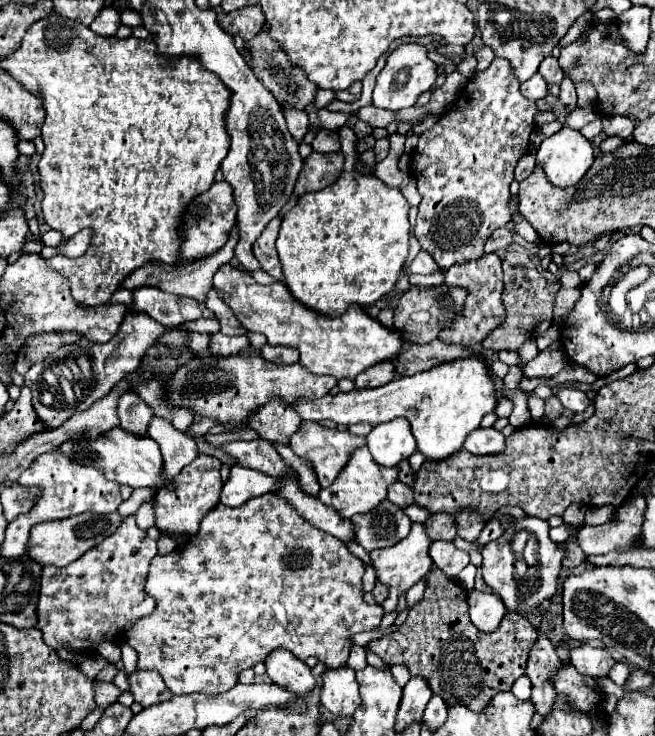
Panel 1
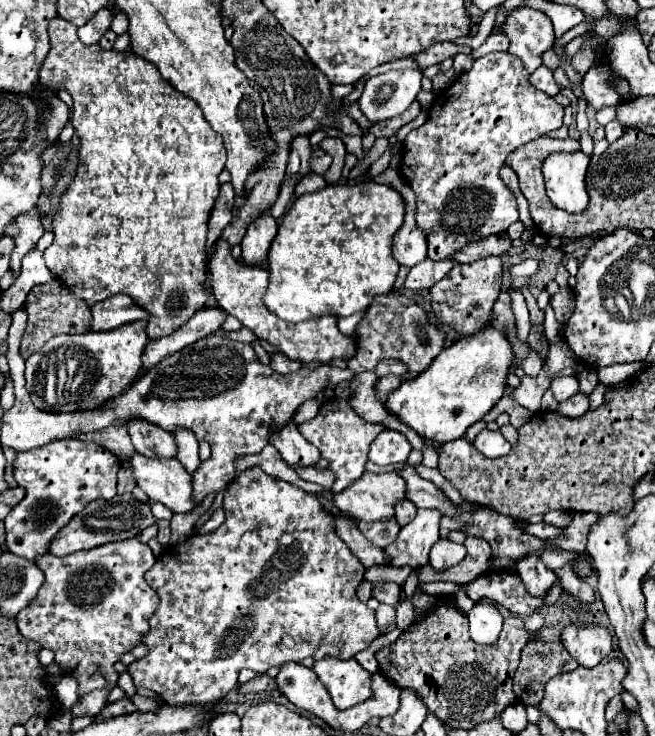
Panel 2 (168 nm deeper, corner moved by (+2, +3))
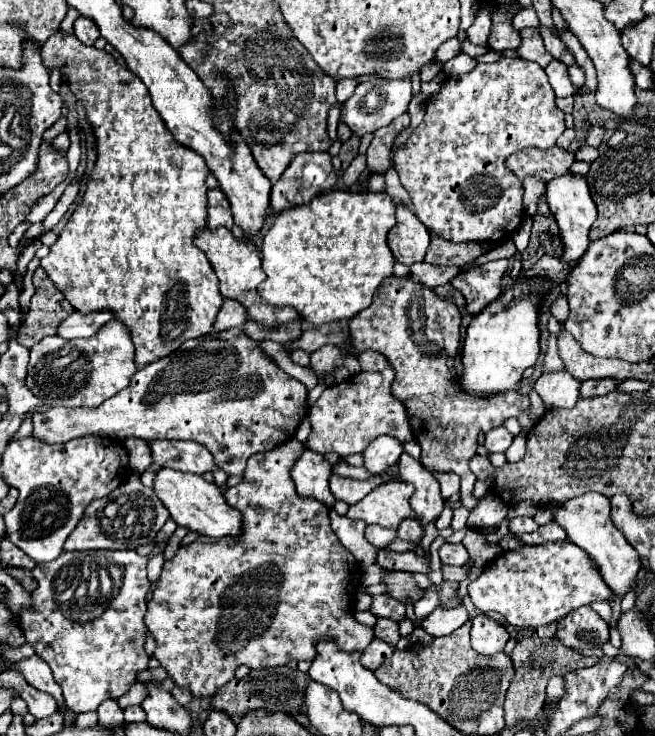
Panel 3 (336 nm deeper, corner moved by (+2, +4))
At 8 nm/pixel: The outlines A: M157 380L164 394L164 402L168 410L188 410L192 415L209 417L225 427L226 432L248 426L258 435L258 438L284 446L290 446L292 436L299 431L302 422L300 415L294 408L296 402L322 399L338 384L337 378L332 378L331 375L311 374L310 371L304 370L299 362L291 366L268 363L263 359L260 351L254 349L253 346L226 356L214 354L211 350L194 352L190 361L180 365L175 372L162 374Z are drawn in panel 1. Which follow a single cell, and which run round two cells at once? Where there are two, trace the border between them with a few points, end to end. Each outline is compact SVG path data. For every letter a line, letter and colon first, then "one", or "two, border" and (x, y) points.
A: two, border (293, 406), (278, 398), (270, 400), (249, 418), (248, 425)

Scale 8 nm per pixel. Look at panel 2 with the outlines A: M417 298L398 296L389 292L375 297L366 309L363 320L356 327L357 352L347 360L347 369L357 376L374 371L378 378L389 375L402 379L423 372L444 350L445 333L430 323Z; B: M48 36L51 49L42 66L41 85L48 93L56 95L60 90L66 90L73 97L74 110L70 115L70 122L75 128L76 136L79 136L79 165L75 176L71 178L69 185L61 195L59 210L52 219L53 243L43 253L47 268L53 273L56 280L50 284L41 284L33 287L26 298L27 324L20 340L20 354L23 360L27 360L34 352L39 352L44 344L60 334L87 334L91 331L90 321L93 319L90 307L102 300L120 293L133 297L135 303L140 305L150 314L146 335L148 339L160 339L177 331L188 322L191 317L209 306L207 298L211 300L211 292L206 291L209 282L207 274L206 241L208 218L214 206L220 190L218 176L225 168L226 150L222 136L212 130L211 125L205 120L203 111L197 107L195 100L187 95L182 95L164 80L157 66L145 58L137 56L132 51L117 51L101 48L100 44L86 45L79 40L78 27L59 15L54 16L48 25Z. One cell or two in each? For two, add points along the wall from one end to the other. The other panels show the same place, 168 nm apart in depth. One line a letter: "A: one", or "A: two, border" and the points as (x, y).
A: two, border (374, 370), (375, 366), (382, 359), (400, 359), (407, 367), (408, 376)
B: two, border (56, 280), (59, 279), (89, 307)

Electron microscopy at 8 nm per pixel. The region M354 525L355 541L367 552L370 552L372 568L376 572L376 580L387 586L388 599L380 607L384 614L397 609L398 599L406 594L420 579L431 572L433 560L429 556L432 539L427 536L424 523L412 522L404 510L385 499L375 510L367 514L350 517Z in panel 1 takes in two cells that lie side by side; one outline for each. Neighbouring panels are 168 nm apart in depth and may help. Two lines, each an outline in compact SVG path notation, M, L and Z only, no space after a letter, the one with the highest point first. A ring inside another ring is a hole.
M385 499L375 510L350 517L355 541L367 552L394 547L411 530L412 518Z
M412 522L411 530L405 538L396 543L394 547L382 548L382 550L370 551L372 568L376 572L376 580L387 586L389 591L388 599L380 607L384 614L393 612L397 609L398 599L402 594L406 594L420 579L426 577L431 572L433 560L429 556L432 539L427 536L424 523Z

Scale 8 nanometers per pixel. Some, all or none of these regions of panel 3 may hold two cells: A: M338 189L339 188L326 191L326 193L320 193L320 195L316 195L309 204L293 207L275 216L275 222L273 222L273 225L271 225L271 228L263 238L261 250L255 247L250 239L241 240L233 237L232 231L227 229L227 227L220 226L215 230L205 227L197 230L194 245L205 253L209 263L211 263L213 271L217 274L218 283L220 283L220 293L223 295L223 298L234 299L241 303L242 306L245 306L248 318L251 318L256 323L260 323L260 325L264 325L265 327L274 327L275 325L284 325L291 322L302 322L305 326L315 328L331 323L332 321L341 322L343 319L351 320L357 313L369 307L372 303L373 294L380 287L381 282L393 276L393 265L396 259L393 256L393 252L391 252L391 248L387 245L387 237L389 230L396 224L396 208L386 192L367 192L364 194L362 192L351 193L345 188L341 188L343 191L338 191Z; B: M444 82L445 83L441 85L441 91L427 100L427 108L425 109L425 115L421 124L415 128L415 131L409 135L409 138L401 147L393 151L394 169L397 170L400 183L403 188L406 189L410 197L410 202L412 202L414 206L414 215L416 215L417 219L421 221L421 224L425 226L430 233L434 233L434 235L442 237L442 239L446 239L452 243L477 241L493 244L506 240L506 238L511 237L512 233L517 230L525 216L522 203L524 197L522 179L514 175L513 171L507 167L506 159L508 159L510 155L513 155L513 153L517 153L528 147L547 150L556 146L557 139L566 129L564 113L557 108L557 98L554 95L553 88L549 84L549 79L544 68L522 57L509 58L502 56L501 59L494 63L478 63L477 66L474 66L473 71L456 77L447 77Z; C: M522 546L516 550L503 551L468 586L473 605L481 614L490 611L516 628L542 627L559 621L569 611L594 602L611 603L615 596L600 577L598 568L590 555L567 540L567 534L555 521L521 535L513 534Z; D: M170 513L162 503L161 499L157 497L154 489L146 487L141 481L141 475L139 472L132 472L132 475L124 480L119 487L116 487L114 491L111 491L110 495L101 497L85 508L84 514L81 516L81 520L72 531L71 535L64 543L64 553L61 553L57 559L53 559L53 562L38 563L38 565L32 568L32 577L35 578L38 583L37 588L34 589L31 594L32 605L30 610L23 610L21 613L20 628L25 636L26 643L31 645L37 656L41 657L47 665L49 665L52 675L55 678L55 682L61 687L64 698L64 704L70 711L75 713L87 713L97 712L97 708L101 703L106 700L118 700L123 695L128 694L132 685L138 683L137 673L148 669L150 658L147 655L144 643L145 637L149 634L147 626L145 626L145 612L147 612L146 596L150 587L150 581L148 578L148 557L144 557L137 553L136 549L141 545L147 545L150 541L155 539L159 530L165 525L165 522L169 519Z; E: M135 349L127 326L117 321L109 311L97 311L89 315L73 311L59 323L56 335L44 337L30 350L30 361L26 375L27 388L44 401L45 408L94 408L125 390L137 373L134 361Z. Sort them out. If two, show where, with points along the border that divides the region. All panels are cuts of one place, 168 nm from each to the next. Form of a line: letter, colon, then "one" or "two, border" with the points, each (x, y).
A: two, border (260, 250), (265, 277), (257, 286), (258, 294), (267, 303), (291, 307), (300, 321)
B: one
C: two, border (566, 540), (547, 541), (536, 545), (522, 544)
D: two, border (135, 550), (90, 549), (64, 551)
E: two, border (114, 318), (109, 320), (91, 336), (64, 338), (56, 335)

